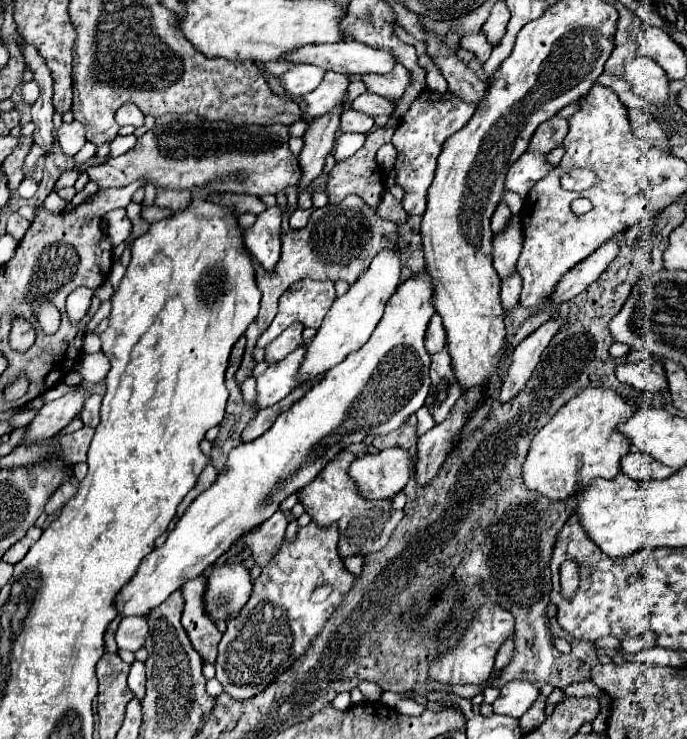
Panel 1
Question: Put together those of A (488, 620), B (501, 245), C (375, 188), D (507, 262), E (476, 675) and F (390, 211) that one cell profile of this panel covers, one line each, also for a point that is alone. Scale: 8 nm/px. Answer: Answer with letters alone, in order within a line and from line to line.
A E
B D
C
F

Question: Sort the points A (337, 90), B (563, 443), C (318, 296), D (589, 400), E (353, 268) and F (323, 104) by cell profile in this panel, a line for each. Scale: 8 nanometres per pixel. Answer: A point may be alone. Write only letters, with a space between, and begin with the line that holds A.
A F
B D
C
E

